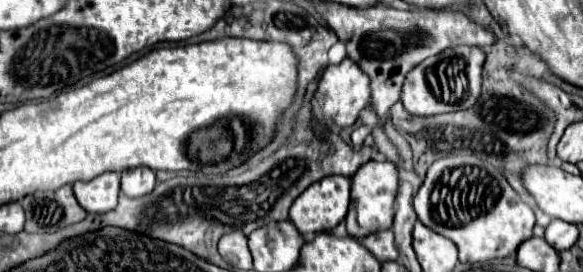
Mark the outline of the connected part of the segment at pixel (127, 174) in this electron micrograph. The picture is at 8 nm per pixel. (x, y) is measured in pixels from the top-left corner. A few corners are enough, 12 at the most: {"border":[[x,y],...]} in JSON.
{"border":[[148,167],[122,171],[122,193],[144,197],[156,185]]}

